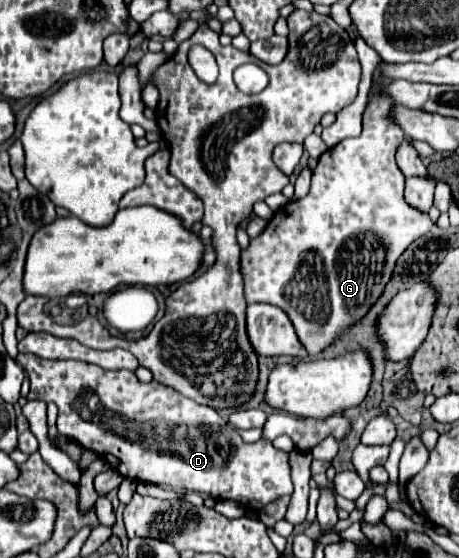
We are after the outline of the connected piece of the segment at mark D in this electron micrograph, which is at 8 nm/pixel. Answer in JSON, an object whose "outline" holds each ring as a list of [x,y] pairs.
{"outline":[[[20,353],[16,359],[28,373],[30,377],[30,393],[38,393],[36,397],[42,401],[54,401],[58,405],[58,433],[70,439],[76,439],[84,449],[90,449],[94,453],[98,453],[104,461],[110,463],[112,469],[116,469],[122,477],[126,479],[136,479],[136,481],[144,481],[144,483],[154,483],[154,485],[168,485],[168,487],[180,487],[184,491],[196,491],[196,493],[204,493],[204,495],[212,495],[214,499],[232,499],[240,505],[244,505],[248,511],[262,511],[268,503],[276,501],[280,495],[292,495],[292,479],[290,479],[290,461],[288,461],[288,453],[282,449],[276,449],[272,445],[272,441],[268,439],[260,439],[256,443],[244,443],[240,433],[226,423],[226,419],[212,407],[204,407],[184,395],[180,395],[176,389],[168,387],[168,385],[160,385],[156,381],[150,383],[140,383],[140,379],[136,379],[136,375],[132,371],[104,371],[96,365],[84,363],[84,361],[50,361],[50,359],[42,359],[36,357],[32,353]]]}

